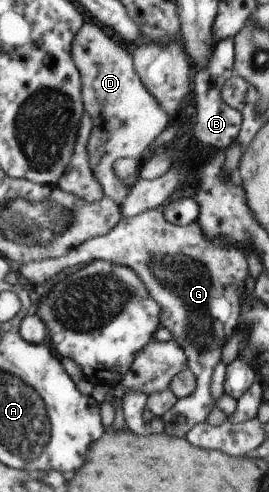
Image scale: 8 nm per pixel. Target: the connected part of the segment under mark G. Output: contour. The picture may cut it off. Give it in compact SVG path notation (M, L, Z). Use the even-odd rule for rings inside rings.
M156 207L146 210L142 214L137 214L134 218L121 218L112 231L87 240L80 247L74 248L73 251L69 251L68 254L60 258L22 263L18 266L17 271L21 275L22 282L28 288L32 288L41 283L45 285L50 278L64 268L92 263L93 260L110 260L112 264L124 264L128 268L132 268L145 282L149 296L161 305L161 326L168 328L172 334L172 340L183 346L188 360L187 366L194 374L196 388L190 396L177 400L174 406L160 418L166 434L184 436L192 426L206 420L206 415L214 405L211 393L213 368L220 362L222 346L232 335L238 318L241 316L241 307L245 300L243 282L249 274L249 266L244 253L238 252L238 249L235 249L234 245L228 244L228 242L206 240L201 225L196 224L196 222L192 222L188 226L170 224L164 215L164 209Z

